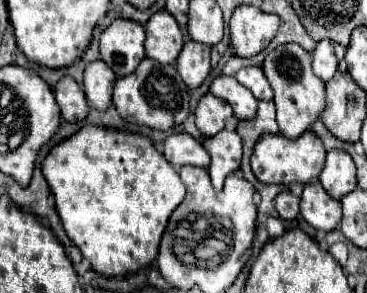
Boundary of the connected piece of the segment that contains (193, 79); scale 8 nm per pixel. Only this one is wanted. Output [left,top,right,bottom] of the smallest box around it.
[175,41,211,89]

